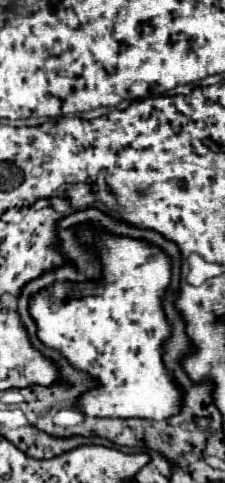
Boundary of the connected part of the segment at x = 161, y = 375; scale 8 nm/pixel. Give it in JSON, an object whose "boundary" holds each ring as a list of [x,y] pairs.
{"boundary":[[[91,228],[79,232],[81,242],[97,242],[99,256],[103,262],[103,280],[91,284],[67,284],[71,290],[71,298],[65,302],[55,302],[49,298],[49,292],[43,290],[31,300],[31,316],[37,322],[37,336],[43,344],[63,352],[63,356],[73,362],[79,370],[85,370],[99,378],[101,388],[95,392],[87,392],[79,404],[87,416],[101,418],[155,418],[163,420],[173,416],[181,404],[181,390],[175,386],[173,378],[163,366],[161,346],[169,338],[169,324],[161,312],[161,296],[169,284],[171,264],[165,254],[157,248],[147,246],[141,240],[119,238],[99,234]]]}

